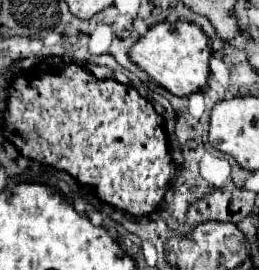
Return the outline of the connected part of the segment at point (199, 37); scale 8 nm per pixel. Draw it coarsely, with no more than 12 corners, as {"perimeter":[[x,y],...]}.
{"perimeter":[[159,22],[129,58],[171,94],[207,84],[211,46],[193,22]]}

